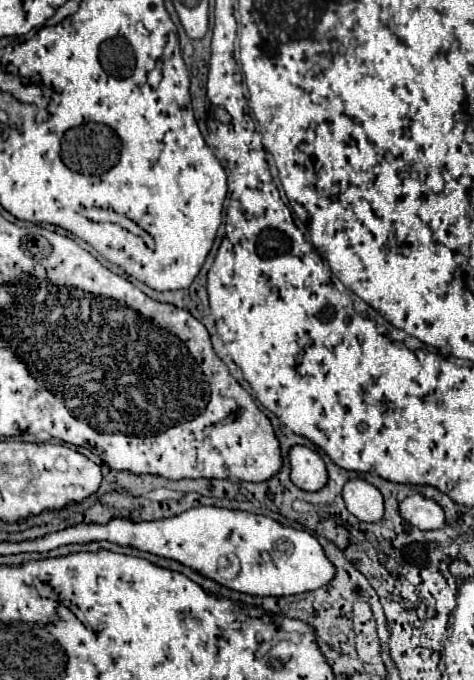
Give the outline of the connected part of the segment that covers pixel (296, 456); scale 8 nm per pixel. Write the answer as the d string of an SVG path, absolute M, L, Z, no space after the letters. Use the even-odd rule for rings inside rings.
M293 445L289 449L291 481L305 491L319 491L327 483L327 469L323 459L309 447Z

